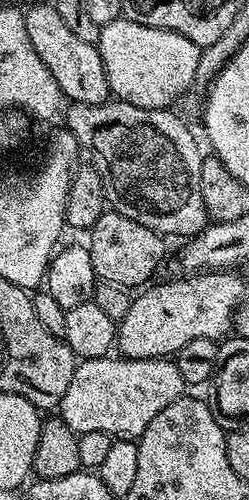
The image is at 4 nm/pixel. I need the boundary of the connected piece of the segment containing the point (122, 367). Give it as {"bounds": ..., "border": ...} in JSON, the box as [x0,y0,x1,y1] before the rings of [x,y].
{"bounds":[57,358,185,440],"border":[[[84,358],[65,388],[65,396],[57,407],[58,417],[74,434],[105,432],[115,440],[138,440],[149,428],[149,420],[184,397],[185,383],[174,361],[166,358]]]}

